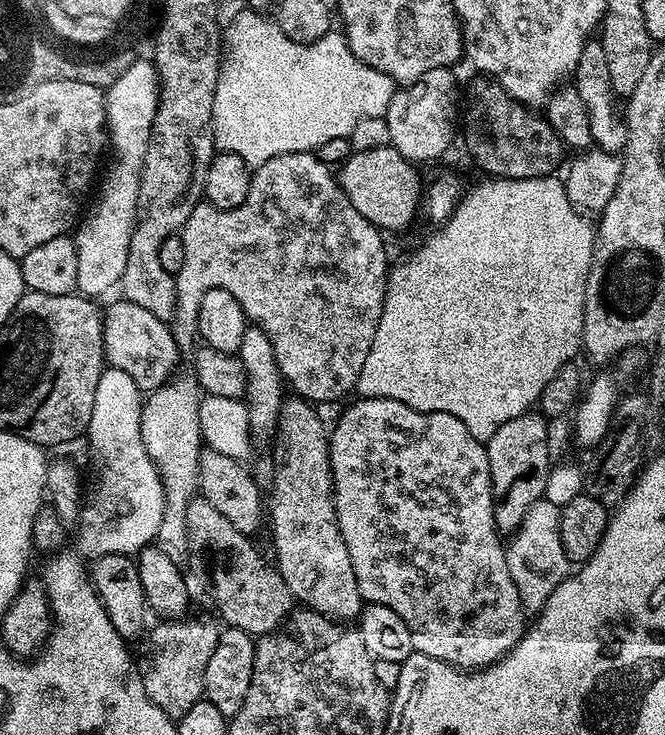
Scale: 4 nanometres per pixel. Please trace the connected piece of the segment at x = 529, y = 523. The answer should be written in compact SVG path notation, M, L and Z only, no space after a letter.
M545 498L534 502L530 510L526 510L526 518L522 518L515 532L511 533L507 541L508 569L510 578L514 578L514 586L518 586L520 601L525 613L539 614L544 609L544 603L550 598L556 587L570 575L570 561L566 558L566 550L562 550L562 538L560 537L560 509L559 503L555 504L551 498Z

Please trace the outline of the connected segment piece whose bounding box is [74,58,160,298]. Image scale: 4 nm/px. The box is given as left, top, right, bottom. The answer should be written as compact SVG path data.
M137 58L106 90L104 105L108 115L112 169L100 184L100 197L97 198L96 205L89 212L87 209L83 213L74 232L78 250L76 292L79 295L101 298L111 288L115 289L119 285L126 270L126 254L130 254L130 238L136 225L140 175L159 101L160 77L156 75L156 65L151 59Z

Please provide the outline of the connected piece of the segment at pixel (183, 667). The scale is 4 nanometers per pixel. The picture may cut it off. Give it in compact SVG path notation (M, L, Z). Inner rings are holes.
M168 618L163 622L153 623L146 633L144 664L139 665L140 675L144 677L146 694L154 706L158 706L167 716L179 718L194 706L194 702L204 699L204 679L206 662L214 655L214 646L218 646L221 625L212 620L188 620L189 618Z

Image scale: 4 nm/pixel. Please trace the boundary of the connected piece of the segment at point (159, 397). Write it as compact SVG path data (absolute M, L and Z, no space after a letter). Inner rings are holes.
M176 374L168 383L147 393L140 405L140 429L142 430L142 446L146 446L146 454L160 471L160 480L164 487L164 513L160 527L159 543L165 549L184 548L186 534L186 506L197 499L200 479L198 466L202 451L202 439L199 426L199 406L202 399L200 384L195 375L180 376Z

